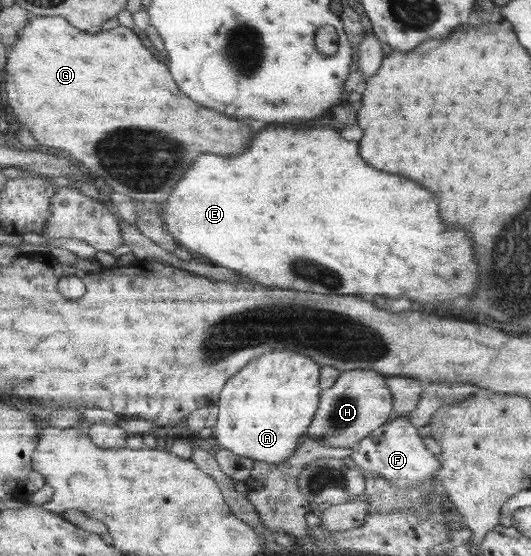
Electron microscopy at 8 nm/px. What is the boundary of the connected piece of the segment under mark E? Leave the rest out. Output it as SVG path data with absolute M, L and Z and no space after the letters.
M271 126L255 136L251 150L241 156L219 156L219 154L203 154L195 160L193 170L187 172L187 178L179 182L174 194L165 202L162 212L169 230L180 245L193 252L204 255L218 266L229 266L239 270L253 281L261 282L272 289L311 290L319 294L381 294L389 298L409 296L411 300L419 300L423 304L439 304L455 298L457 294L469 296L475 288L477 274L473 254L469 250L469 238L461 230L447 232L439 220L437 206L439 200L435 194L423 190L413 180L403 180L403 176L379 172L363 162L359 142L339 138L338 130L333 128L291 128L291 126Z

